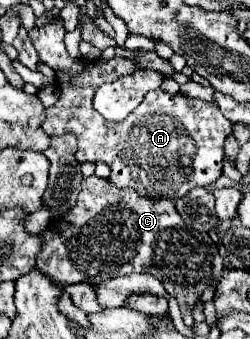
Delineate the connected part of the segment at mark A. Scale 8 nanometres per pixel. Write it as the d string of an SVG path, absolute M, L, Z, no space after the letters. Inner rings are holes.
M62 21L58 23L50 23L50 25L42 25L42 27L34 27L28 37L40 57L42 63L50 65L56 71L56 83L60 87L60 99L56 105L46 109L46 121L42 125L42 129L48 135L64 135L64 133L74 133L78 139L78 151L76 151L76 159L80 163L84 161L104 161L110 165L112 175L110 175L110 183L118 189L130 187L136 189L138 195L142 197L150 197L150 199L170 199L176 201L180 197L184 197L190 189L194 187L206 187L210 183L214 183L220 175L222 175L222 159L224 159L224 139L232 133L230 121L222 115L222 111L218 109L216 103L212 101L202 101L202 99L194 99L194 97L186 97L182 93L170 95L162 89L149 91L144 97L144 101L132 111L132 119L120 121L120 123L110 123L104 121L102 115L92 107L92 93L102 85L102 83L110 83L120 75L132 73L136 71L136 65L128 59L122 57L114 57L110 61L104 59L72 59L66 53L64 47L64 35L66 29L62 25Z

